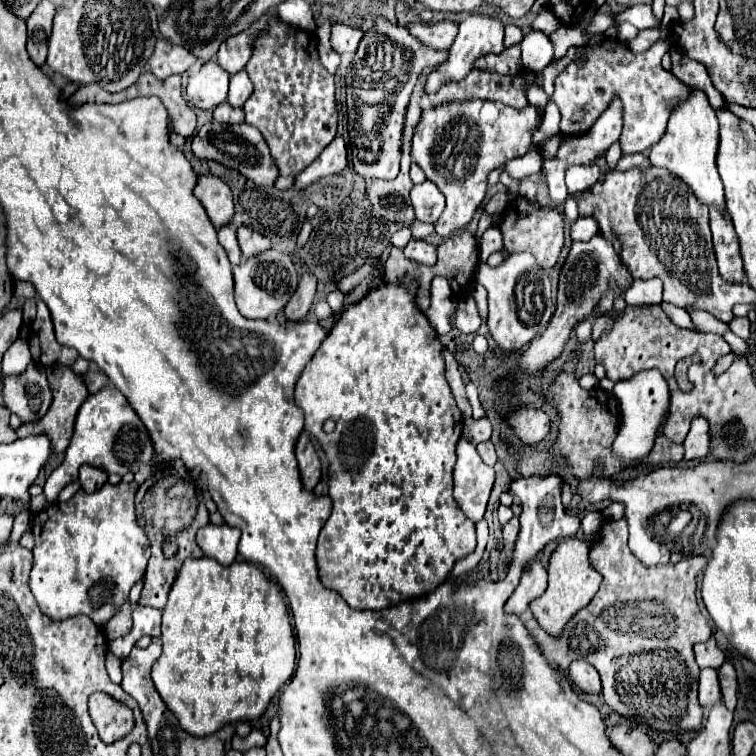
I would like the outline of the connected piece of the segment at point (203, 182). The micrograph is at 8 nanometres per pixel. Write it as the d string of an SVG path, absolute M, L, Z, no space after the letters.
M198 176L194 196L206 208L206 214L216 230L230 224L234 218L234 198L228 184L216 176Z

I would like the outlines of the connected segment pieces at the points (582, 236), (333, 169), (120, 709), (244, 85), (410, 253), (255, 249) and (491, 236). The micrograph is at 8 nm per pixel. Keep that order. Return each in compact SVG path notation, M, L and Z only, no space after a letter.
M578 218L572 226L570 226L570 236L572 240L580 240L580 242L588 242L590 238L594 238L598 234L598 226L594 218Z
M336 136L324 148L324 152L316 158L314 164L310 164L306 170L302 170L300 174L296 174L292 188L306 188L312 182L316 182L318 178L342 172L346 164L348 164L348 160L346 160L346 142L344 142L342 136Z
M103 692L93 693L88 702L89 713L104 742L120 740L133 726L133 713L125 704Z
M240 70L230 78L230 92L228 92L228 104L230 106L244 106L244 102L252 94L252 82L246 74L246 70Z
M410 240L404 248L404 254L412 262L418 262L424 266L432 266L436 262L436 248L424 240Z
M246 226L238 228L238 243L242 250L242 258L252 258L254 254L260 254L262 250L270 248L270 240L264 238L258 232L252 232Z
M494 226L482 234L480 256L482 256L482 260L486 260L492 252L498 252L498 250L502 250L502 232L500 232L500 228Z

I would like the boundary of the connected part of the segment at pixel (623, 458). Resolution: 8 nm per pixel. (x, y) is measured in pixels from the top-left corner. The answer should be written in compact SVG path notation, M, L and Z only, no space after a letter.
M650 369L616 382L614 396L618 398L622 420L620 420L618 436L612 444L612 454L624 464L624 468L630 468L632 464L640 462L650 454L658 428L666 418L666 410L670 410L670 388L658 370Z

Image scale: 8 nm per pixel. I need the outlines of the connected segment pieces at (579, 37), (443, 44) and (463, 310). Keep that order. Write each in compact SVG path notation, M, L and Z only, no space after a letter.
M576 26L576 28L558 28L552 34L552 42L554 42L554 50L556 50L554 60L558 60L558 58L562 58L566 54L566 50L570 46L574 46L574 44L576 46L584 46L588 42L588 38L584 36L582 28Z
M450 20L438 22L438 24L408 22L406 28L414 38L418 38L424 46L430 46L432 50L446 50L452 44L454 34L458 32L458 24Z
M472 294L464 296L458 300L458 310L456 310L456 318L454 318L454 328L458 328L464 334L474 334L482 324L476 300Z

